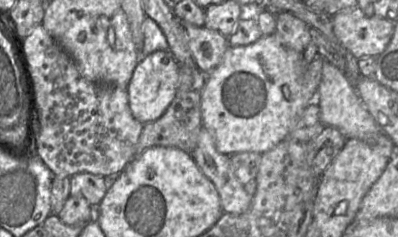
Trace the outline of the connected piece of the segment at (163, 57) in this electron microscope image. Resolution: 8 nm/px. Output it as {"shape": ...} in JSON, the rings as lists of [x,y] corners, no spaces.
{"shape":[[[169,50],[155,51],[140,61],[127,86],[128,103],[133,117],[142,124],[160,118],[174,99],[178,88],[179,64]]]}

